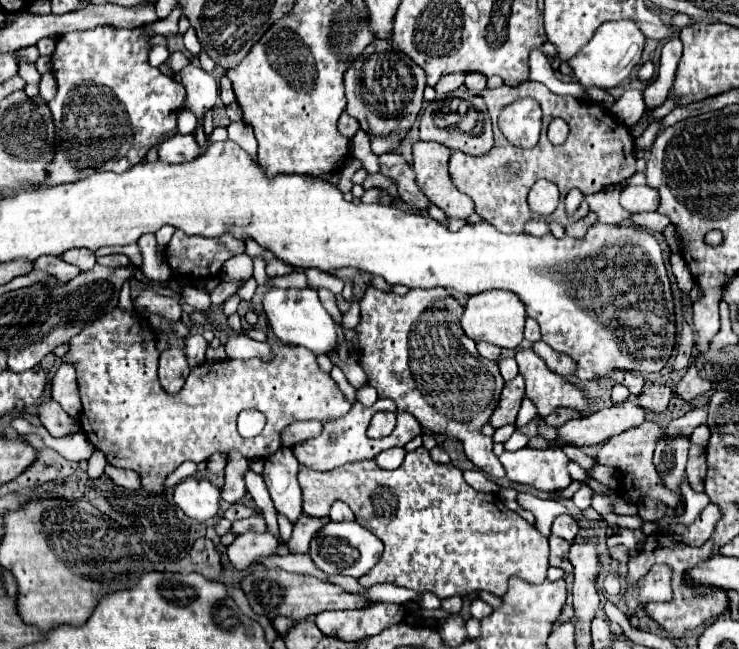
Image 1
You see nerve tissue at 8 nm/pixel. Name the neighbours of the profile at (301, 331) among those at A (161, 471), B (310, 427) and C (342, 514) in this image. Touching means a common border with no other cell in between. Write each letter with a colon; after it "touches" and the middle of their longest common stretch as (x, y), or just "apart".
A: touches (298, 346)
B: apart
C: apart

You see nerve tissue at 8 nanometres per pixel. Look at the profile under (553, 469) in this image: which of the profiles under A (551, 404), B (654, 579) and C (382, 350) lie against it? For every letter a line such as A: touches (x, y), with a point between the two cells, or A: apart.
A: apart
B: apart
C: touches (502, 466)

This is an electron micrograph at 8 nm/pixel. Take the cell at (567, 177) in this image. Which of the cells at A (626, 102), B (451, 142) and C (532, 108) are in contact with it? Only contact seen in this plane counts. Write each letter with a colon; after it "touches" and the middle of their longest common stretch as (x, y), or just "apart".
A: touches (621, 124)
B: touches (491, 130)
C: touches (507, 137)

